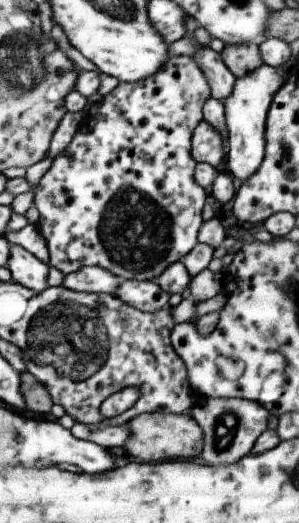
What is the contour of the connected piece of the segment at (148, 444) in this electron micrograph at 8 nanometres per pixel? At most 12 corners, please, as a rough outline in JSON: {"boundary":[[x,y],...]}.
{"boundary":[[188,412],[126,422],[120,453],[141,463],[199,457],[203,434]]}

